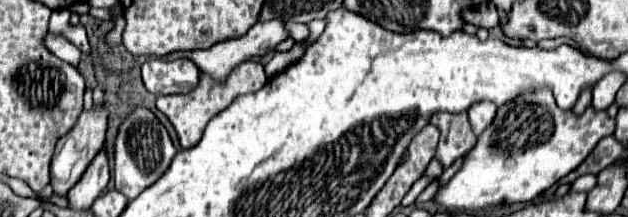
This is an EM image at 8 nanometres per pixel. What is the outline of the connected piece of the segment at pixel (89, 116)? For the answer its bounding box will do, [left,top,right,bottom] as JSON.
[51,107,107,195]

